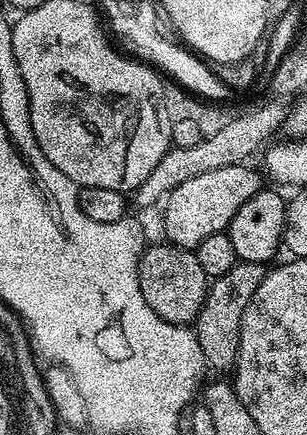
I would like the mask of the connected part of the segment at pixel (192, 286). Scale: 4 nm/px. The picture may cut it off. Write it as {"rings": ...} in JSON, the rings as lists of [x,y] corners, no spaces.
{"rings":[[[169,243],[149,244],[138,261],[141,294],[156,315],[173,325],[189,326],[198,317],[207,297],[210,278],[204,275],[193,250],[184,250]]]}

